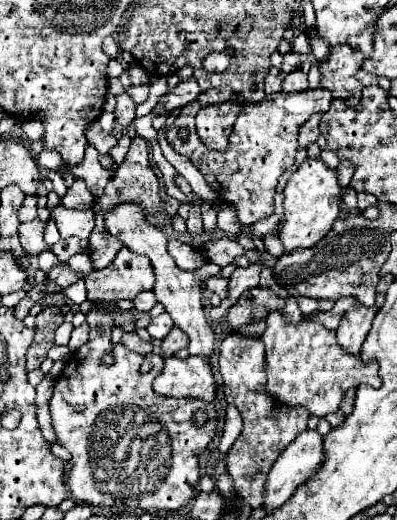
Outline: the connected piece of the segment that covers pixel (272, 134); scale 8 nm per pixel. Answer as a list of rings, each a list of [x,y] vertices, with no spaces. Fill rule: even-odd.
[[[211,88],[211,90],[203,92],[201,98],[193,100],[189,106],[181,108],[181,116],[167,130],[167,140],[175,152],[187,156],[193,162],[193,166],[205,176],[211,190],[223,202],[227,202],[235,208],[239,224],[251,226],[251,224],[255,224],[255,222],[259,222],[259,220],[263,220],[275,212],[273,194],[275,194],[279,176],[295,162],[299,126],[311,114],[327,112],[329,102],[331,102],[331,94],[325,88],[315,88],[315,90],[305,90],[299,94],[285,96],[281,106],[273,104],[271,100],[263,100],[263,102],[257,102],[249,108],[243,108],[235,120],[229,148],[223,152],[209,150],[197,138],[197,132],[195,132],[197,110],[203,106],[209,106],[213,102],[229,102],[229,100],[235,100],[235,92],[231,92],[229,88]],[[181,126],[189,128],[189,140],[187,142],[183,142],[177,136]]]

